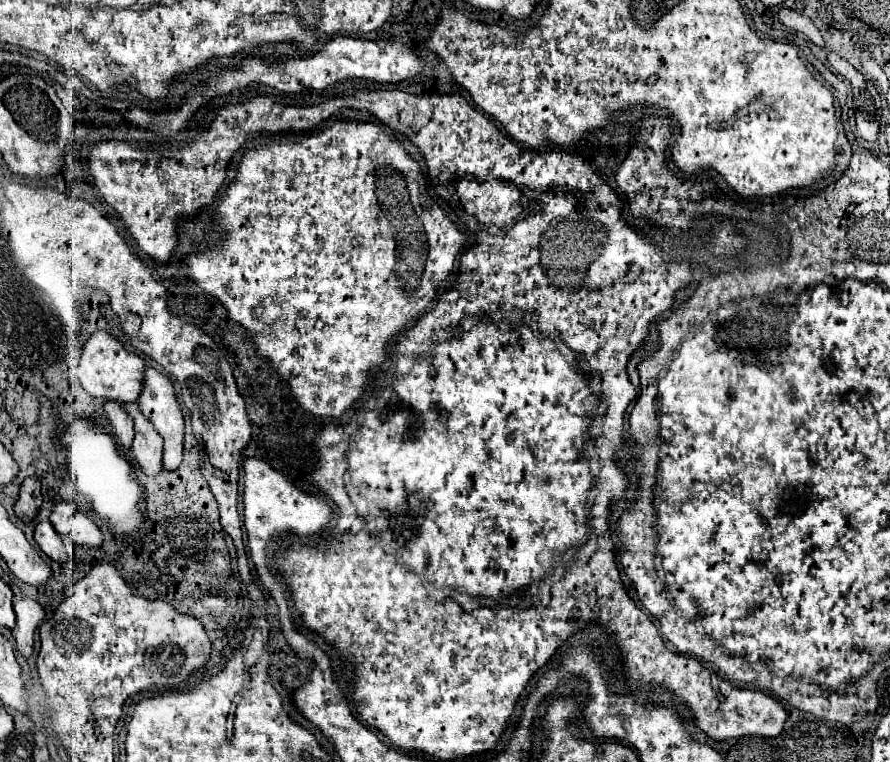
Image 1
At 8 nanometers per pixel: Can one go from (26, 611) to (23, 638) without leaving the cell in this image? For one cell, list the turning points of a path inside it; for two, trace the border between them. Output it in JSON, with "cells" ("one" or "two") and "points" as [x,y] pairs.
{"cells":"one","points":[[26,625]]}

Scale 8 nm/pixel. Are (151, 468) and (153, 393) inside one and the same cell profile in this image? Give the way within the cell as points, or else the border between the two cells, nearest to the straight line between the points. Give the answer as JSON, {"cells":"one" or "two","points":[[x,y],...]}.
{"cells":"two","points":[[136,404],[139,404],[141,411],[152,421],[157,433],[163,437],[164,468]]}

